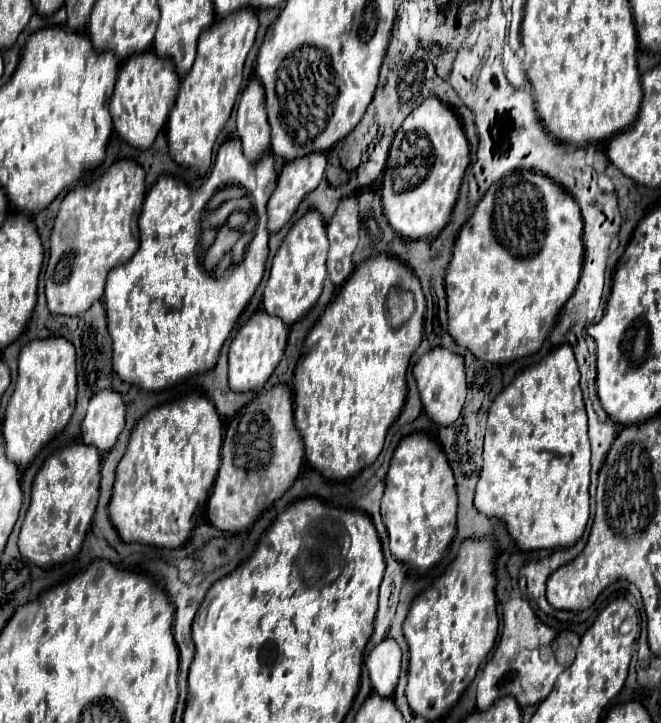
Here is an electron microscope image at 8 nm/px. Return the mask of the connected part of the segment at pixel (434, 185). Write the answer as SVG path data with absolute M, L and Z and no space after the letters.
M427 98L419 104L395 134L381 182L383 214L391 228L407 240L437 238L451 222L469 162L469 142L457 114L445 108L439 98Z

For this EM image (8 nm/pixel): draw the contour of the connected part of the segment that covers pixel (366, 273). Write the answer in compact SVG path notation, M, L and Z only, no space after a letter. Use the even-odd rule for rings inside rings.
M379 254L355 268L351 278L347 278L345 286L339 288L333 302L327 306L319 324L307 336L305 352L295 368L295 426L303 436L306 463L325 478L353 478L381 454L385 434L405 404L405 376L409 360L423 338L423 314L425 296L419 278L397 258ZM391 286L403 286L415 296L415 312L399 330L385 324L385 300Z

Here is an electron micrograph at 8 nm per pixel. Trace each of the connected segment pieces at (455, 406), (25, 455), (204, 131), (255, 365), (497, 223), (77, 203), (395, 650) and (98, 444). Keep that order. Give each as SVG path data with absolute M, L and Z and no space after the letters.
M433 348L417 360L417 364L413 368L413 376L417 380L417 390L419 390L427 418L439 426L451 426L459 418L459 414L465 406L465 398L467 398L463 356L453 354L445 348Z
M47 338L29 342L19 354L19 378L15 392L9 400L3 440L7 458L19 468L27 468L41 448L53 440L73 416L77 398L77 374L75 374L75 348L65 338Z
M239 10L223 20L217 20L211 28L203 30L197 44L197 58L191 72L181 82L177 102L171 110L167 124L167 140L171 158L185 168L195 170L197 176L205 176L211 166L213 146L219 132L225 128L235 100L241 90L245 58L255 42L257 16L253 10Z
M255 312L247 320L247 324L237 332L229 348L229 386L233 392L253 392L265 386L283 356L287 334L287 324L281 318L269 316L267 312Z
M531 170L513 172L511 176L507 176L505 184L499 190L489 188L489 192L481 198L479 206L475 208L473 216L467 220L467 224L459 232L459 238L455 242L455 248L453 248L453 258L451 258L449 268L447 268L445 290L447 290L447 314L449 314L449 334L451 334L451 338L459 346L469 348L475 358L487 358L493 364L509 364L517 358L525 358L525 356L535 354L541 348L543 340L547 338L549 330L553 328L563 304L569 300L569 296L573 294L573 290L579 282L579 274L581 274L581 266L583 266L583 252L585 252L581 232L583 232L583 218L581 218L579 204L559 184L551 182L551 178L547 178L543 174L535 174Z
M133 160L115 162L99 180L73 188L61 202L51 232L51 258L45 296L51 314L75 316L103 298L111 268L127 262L139 248L139 214L145 198L145 172Z
M385 638L367 656L367 670L373 692L381 698L391 698L401 672L401 648L393 638Z
M101 390L89 400L85 420L81 424L83 442L95 446L99 454L113 450L121 430L125 428L125 404L121 394Z

